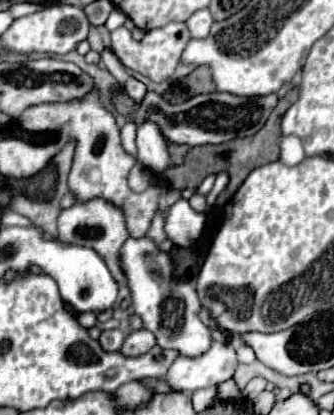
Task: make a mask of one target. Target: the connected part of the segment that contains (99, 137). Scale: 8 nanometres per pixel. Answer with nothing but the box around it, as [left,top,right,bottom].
[17,89,159,239]

